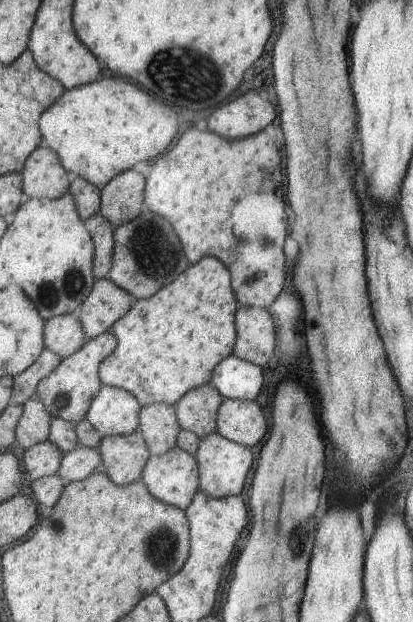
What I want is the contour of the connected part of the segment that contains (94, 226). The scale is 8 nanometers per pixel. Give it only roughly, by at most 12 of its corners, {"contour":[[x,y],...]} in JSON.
{"contour":[[99,212],[84,225],[94,246],[93,276],[105,279],[114,229]]}

